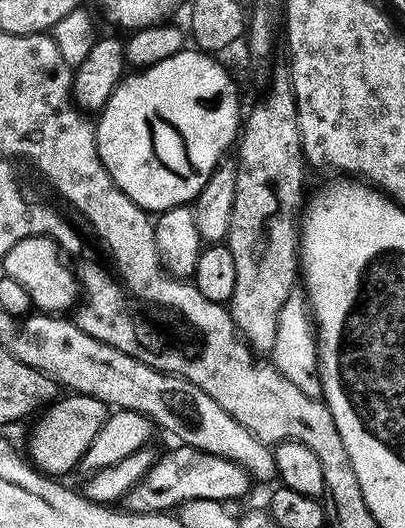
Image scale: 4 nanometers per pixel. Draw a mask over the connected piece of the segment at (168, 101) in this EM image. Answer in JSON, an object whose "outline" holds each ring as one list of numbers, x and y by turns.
{"outline":[[186,48,180,50,175,56,167,56,167,60,159,60,153,66,146,66,133,72,133,75,125,76,117,87,114,88,113,94,107,100,107,104,99,112,101,119,96,119,95,129,97,131,97,151,115,184,127,197,135,204,139,204,147,212,160,212,170,210,172,206,183,206,192,203,199,196,203,184,211,180,211,172,220,166,225,154,230,153,231,147,238,141,239,129,243,124,243,106,241,110,241,98,237,95,237,86,233,83,231,75,225,71,225,66,214,55,208,52,202,52,196,48]]}

